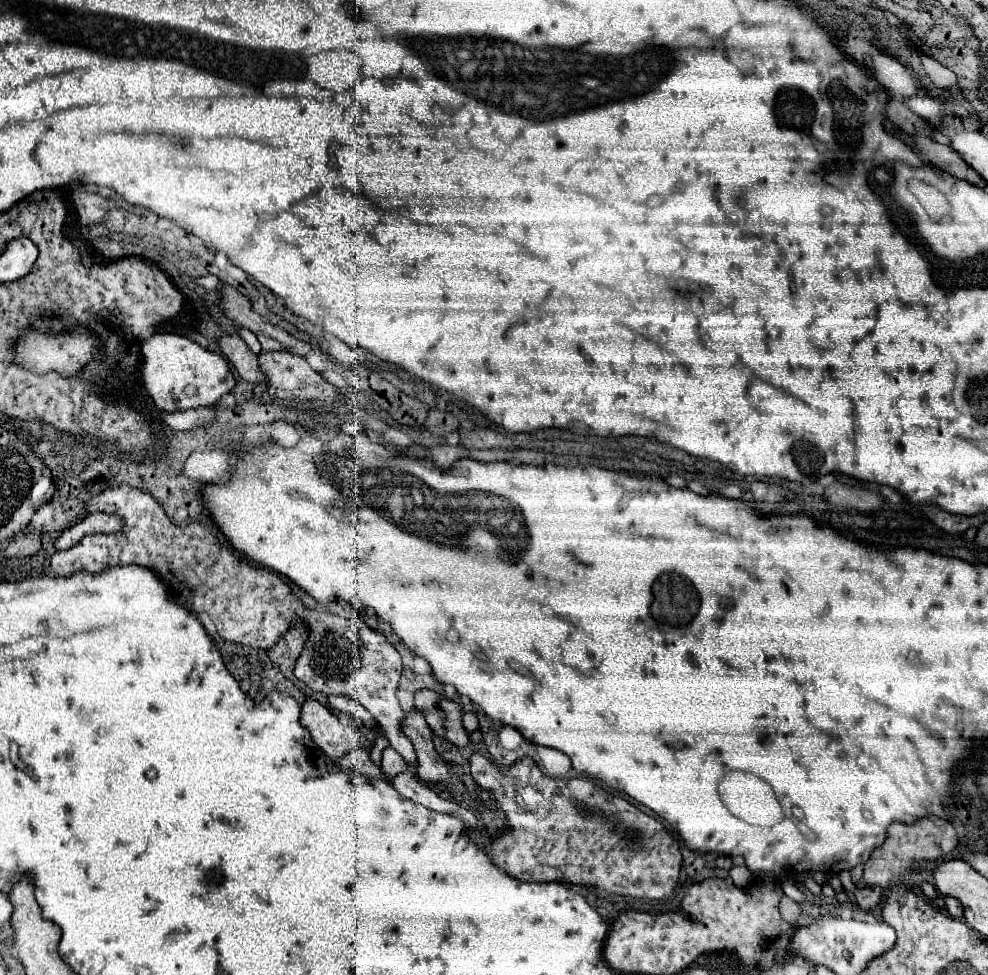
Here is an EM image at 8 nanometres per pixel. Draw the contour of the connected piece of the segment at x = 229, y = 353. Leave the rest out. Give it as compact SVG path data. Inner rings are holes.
M223 335L219 339L221 353L235 365L237 373L249 383L265 381L265 375L257 363L257 355L247 347L247 343L239 335Z

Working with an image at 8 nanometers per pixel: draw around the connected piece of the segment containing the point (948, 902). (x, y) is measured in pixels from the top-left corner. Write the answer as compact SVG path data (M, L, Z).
M945 897L945 907L953 919L963 919L963 905L955 897Z

